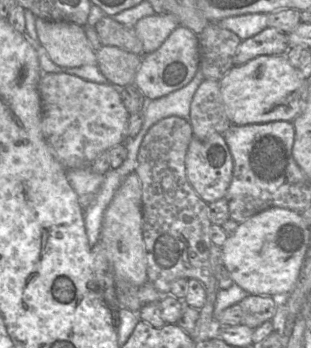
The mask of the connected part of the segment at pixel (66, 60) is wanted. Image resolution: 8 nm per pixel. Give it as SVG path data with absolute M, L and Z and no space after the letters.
M40 17L35 24L41 46L56 65L69 68L97 65L96 51L87 39L84 26Z

